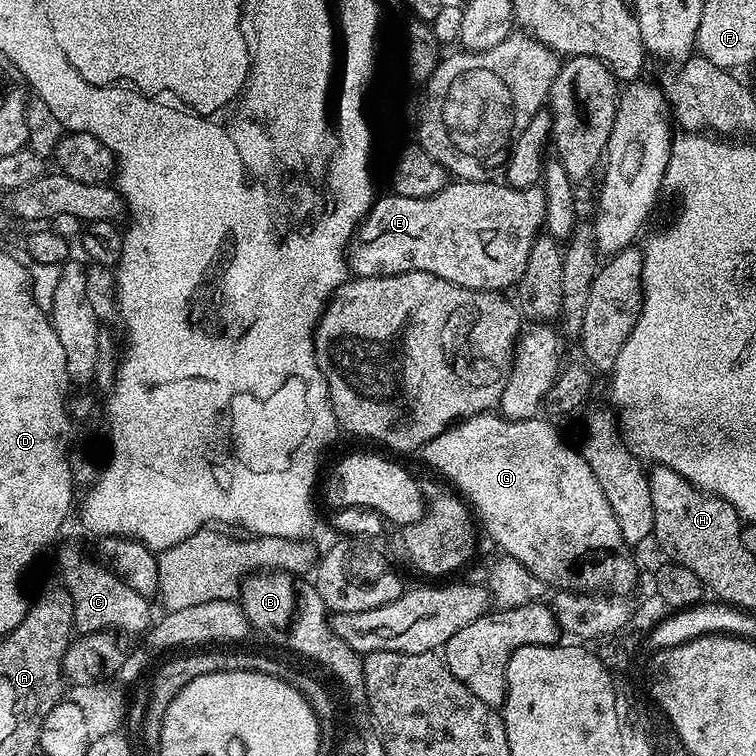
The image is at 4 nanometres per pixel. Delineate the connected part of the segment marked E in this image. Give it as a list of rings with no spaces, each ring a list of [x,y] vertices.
[[[491,179],[483,180],[462,180],[459,182],[450,182],[438,194],[434,194],[430,198],[406,198],[395,194],[387,194],[388,196],[376,198],[372,204],[372,208],[364,216],[363,220],[356,226],[356,231],[349,241],[346,255],[348,258],[348,267],[353,277],[361,276],[393,276],[394,274],[402,274],[403,272],[425,272],[426,274],[434,274],[438,278],[446,278],[446,282],[454,282],[458,286],[466,286],[470,290],[482,290],[483,292],[503,293],[504,288],[511,289],[522,278],[522,274],[526,270],[528,259],[530,258],[530,250],[534,246],[536,237],[541,235],[544,228],[544,215],[546,214],[546,198],[544,197],[543,187],[533,186],[531,188],[514,188],[507,182],[501,184],[491,184]]]

